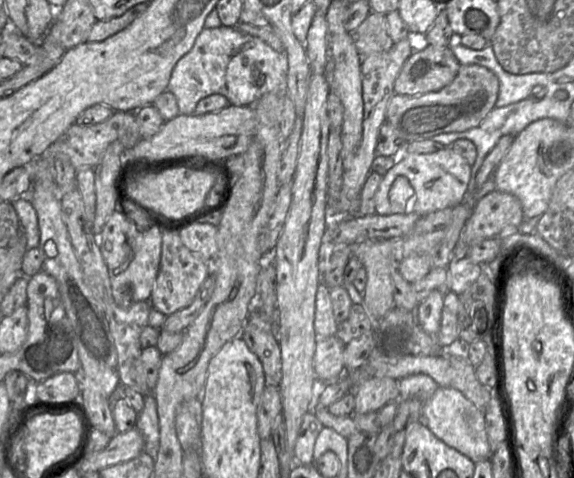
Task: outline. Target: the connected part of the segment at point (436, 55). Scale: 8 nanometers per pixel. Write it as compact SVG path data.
M419 43L399 72L394 91L400 95L438 91L454 80L460 66L450 46Z

